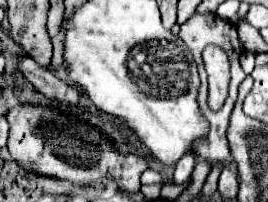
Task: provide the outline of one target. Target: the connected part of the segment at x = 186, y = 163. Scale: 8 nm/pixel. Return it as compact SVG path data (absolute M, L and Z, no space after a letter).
M185 153L179 161L177 161L177 167L175 167L175 183L181 185L189 179L189 175L193 173L193 167L195 167L195 153Z

